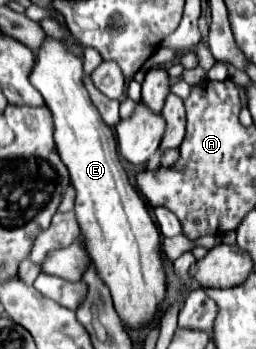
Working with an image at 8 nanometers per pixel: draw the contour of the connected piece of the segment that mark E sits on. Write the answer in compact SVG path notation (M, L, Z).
M46 38L42 48L36 50L36 56L30 82L44 96L54 116L54 140L76 188L76 220L84 234L88 254L98 278L112 294L120 320L132 330L148 328L166 298L160 232L148 214L146 202L134 190L118 160L118 146L110 126L102 122L84 88L82 60L54 38Z

